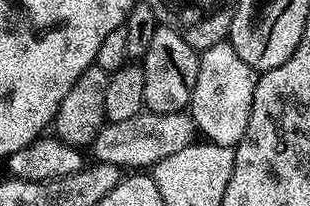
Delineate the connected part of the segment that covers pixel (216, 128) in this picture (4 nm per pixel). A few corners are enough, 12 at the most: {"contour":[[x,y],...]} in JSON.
{"contour":[[217,42],[201,51],[188,113],[197,133],[237,146],[256,72]]}

